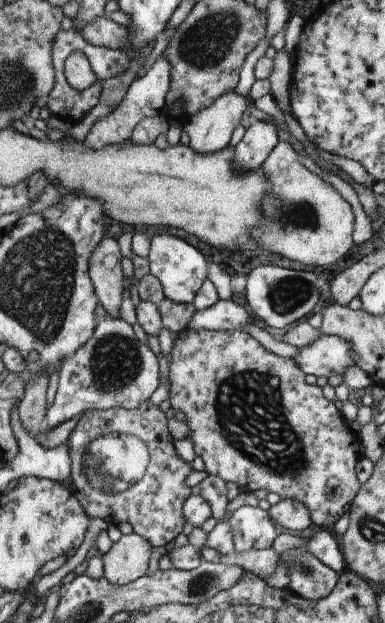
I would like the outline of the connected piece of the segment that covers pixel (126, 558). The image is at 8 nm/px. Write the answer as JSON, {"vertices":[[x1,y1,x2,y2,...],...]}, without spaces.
{"vertices":[[125,535,103,555,103,577,113,585,129,585,147,575,153,543,143,535]]}

